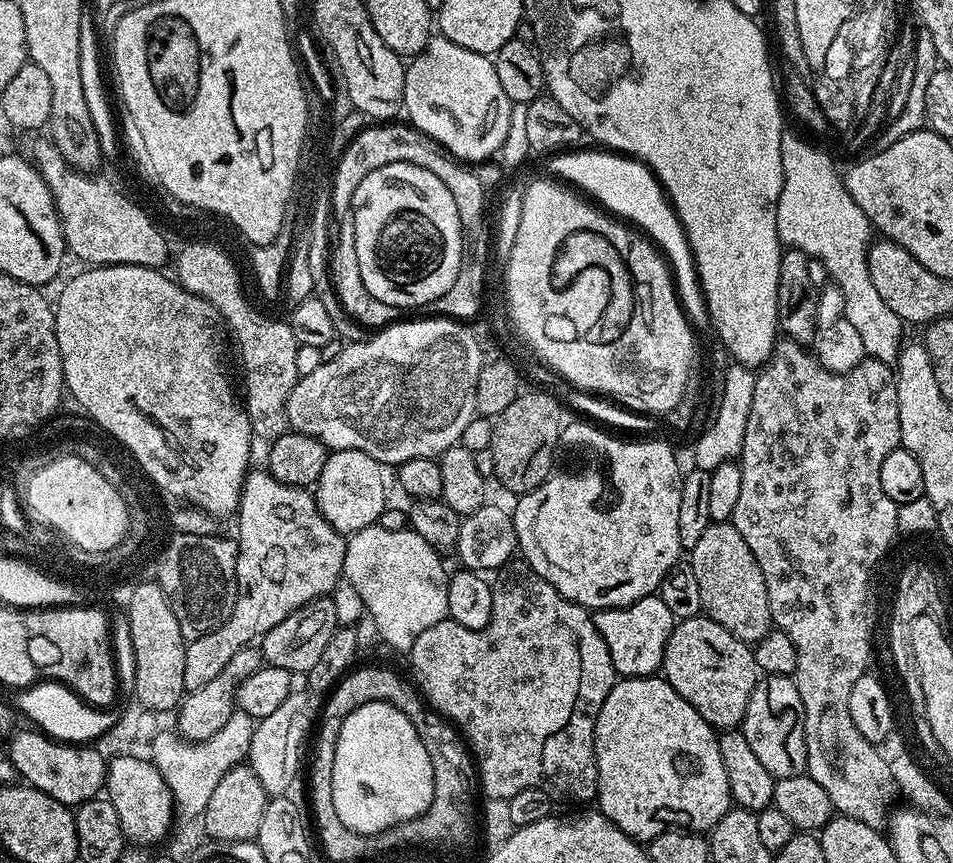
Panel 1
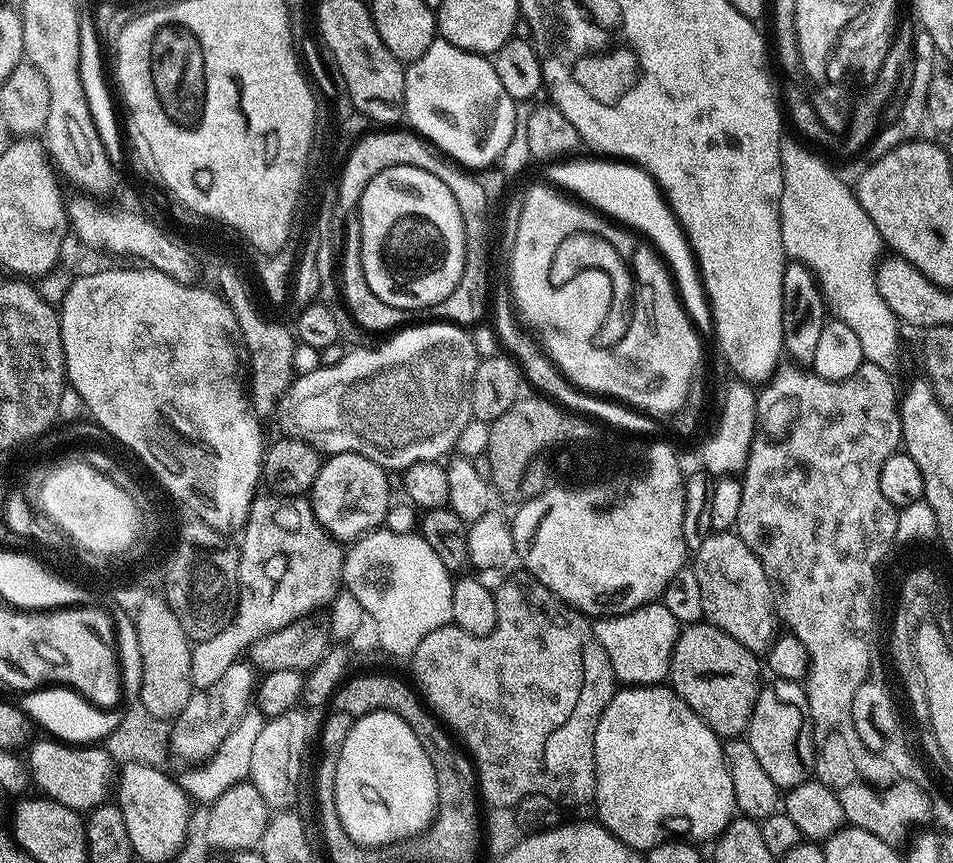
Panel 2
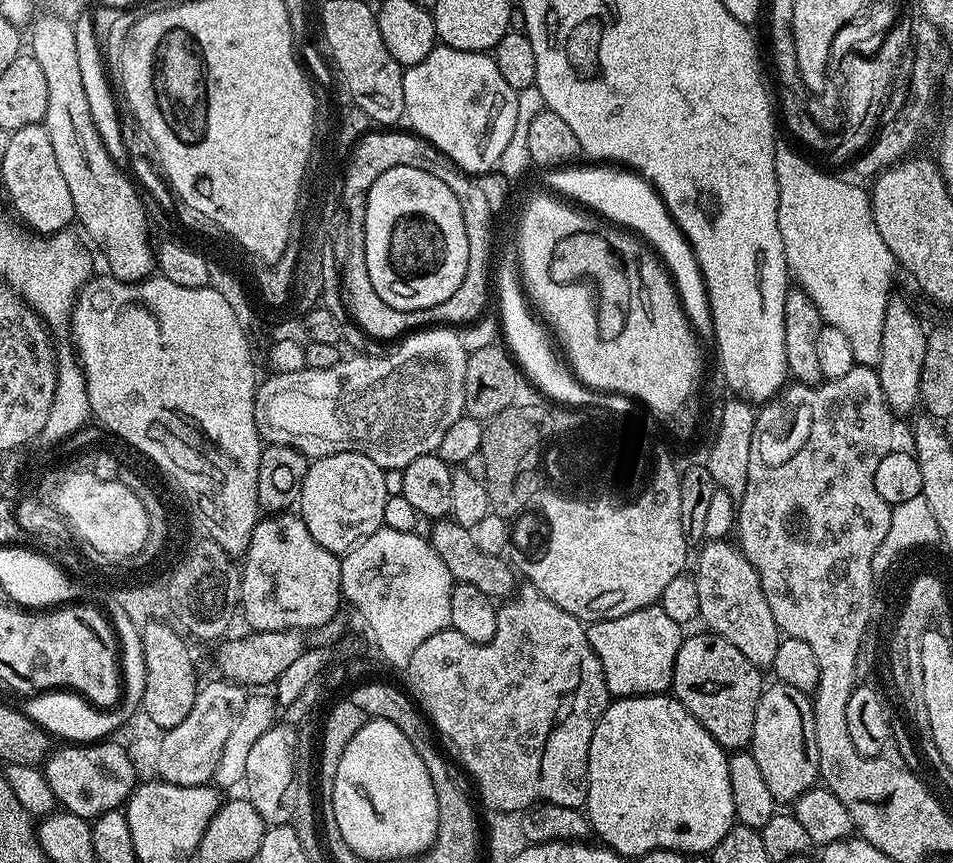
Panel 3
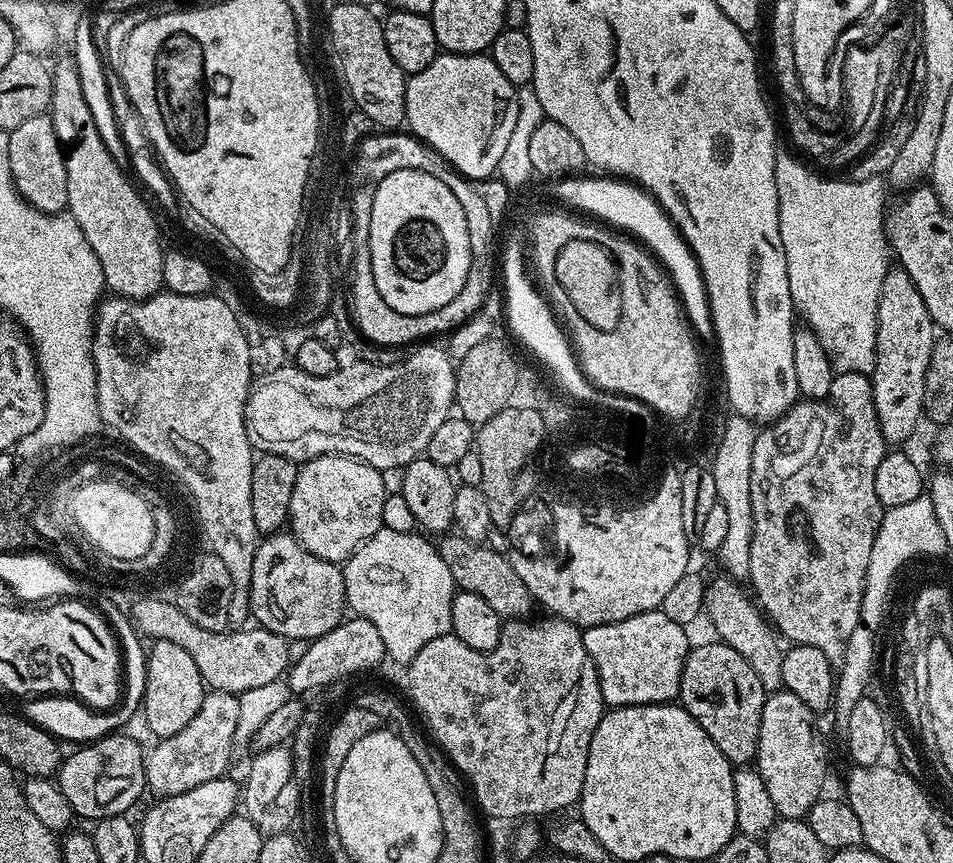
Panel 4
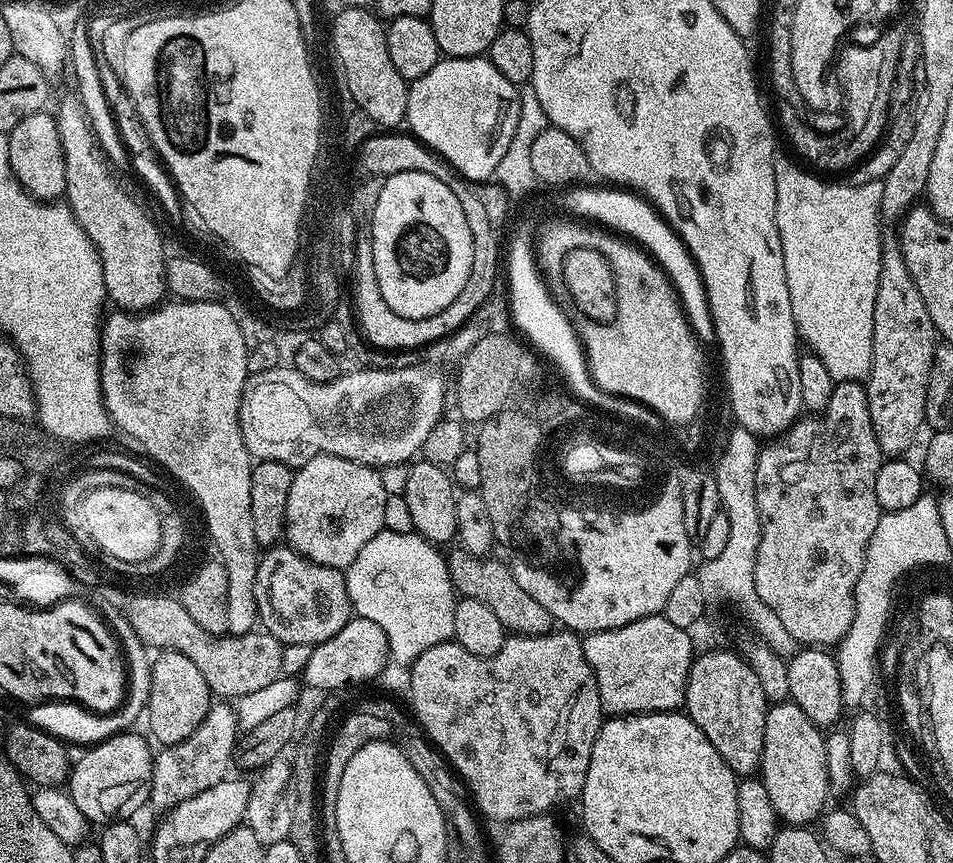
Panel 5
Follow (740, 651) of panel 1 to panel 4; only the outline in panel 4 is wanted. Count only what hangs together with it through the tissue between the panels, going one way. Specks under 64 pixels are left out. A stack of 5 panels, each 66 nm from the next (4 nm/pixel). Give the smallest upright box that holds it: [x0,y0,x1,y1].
[679,644,766,766]

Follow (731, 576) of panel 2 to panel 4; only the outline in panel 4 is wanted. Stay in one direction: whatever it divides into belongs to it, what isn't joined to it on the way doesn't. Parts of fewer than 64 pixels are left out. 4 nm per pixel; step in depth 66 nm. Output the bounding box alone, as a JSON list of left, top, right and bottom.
[704,574,785,693]

